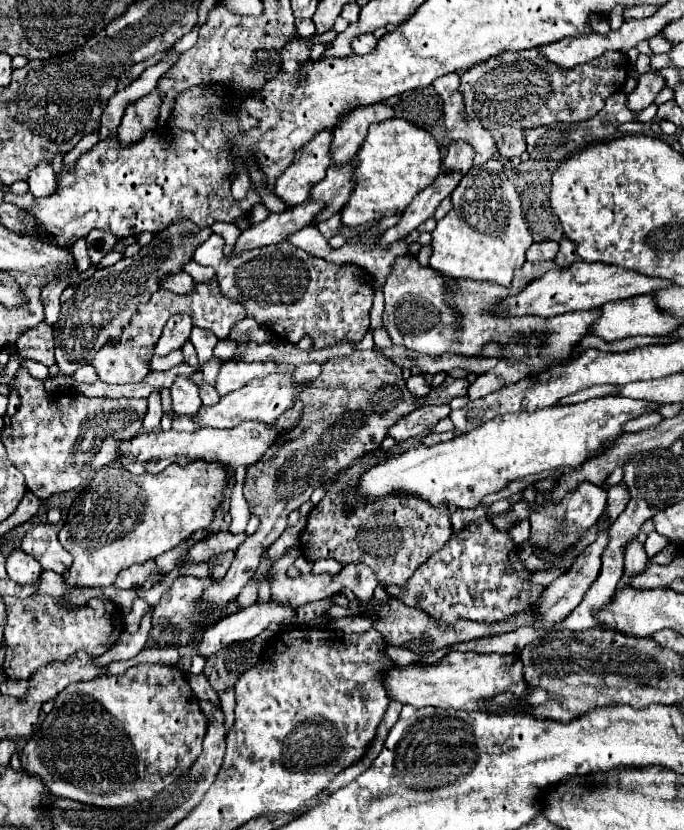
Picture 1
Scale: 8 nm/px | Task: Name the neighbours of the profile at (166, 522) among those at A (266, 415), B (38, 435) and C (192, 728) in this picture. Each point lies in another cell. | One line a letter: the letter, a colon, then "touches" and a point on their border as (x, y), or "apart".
A: apart
B: touches (97, 471)
C: apart

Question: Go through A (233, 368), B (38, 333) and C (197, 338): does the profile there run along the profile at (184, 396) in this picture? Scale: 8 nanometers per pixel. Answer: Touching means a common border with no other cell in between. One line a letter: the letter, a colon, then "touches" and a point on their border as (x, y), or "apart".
A: apart
B: apart
C: apart

